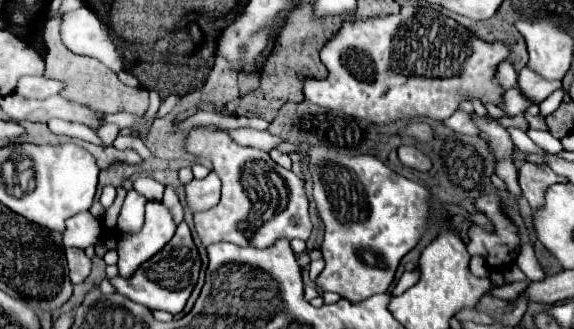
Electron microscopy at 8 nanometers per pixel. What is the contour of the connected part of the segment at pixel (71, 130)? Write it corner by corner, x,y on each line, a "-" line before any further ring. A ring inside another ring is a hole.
51,118
47,122
49,130
55,134
65,134
65,136
73,136
73,138
81,138
93,144
101,144
101,140
95,136
95,132
85,126
85,124
77,124
77,122
67,122
67,120
59,120
59,118

